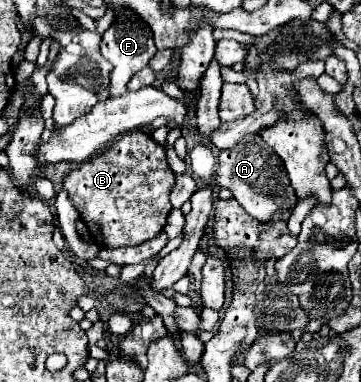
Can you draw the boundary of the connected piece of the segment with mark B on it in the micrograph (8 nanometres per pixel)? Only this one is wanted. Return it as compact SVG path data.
M131 131L129 135L123 135L105 153L93 157L89 163L81 163L63 179L63 187L69 193L69 201L75 205L89 233L101 247L139 245L157 237L163 231L167 215L171 211L169 195L173 185L175 185L175 175L169 169L165 147L153 141L153 137L143 131Z

